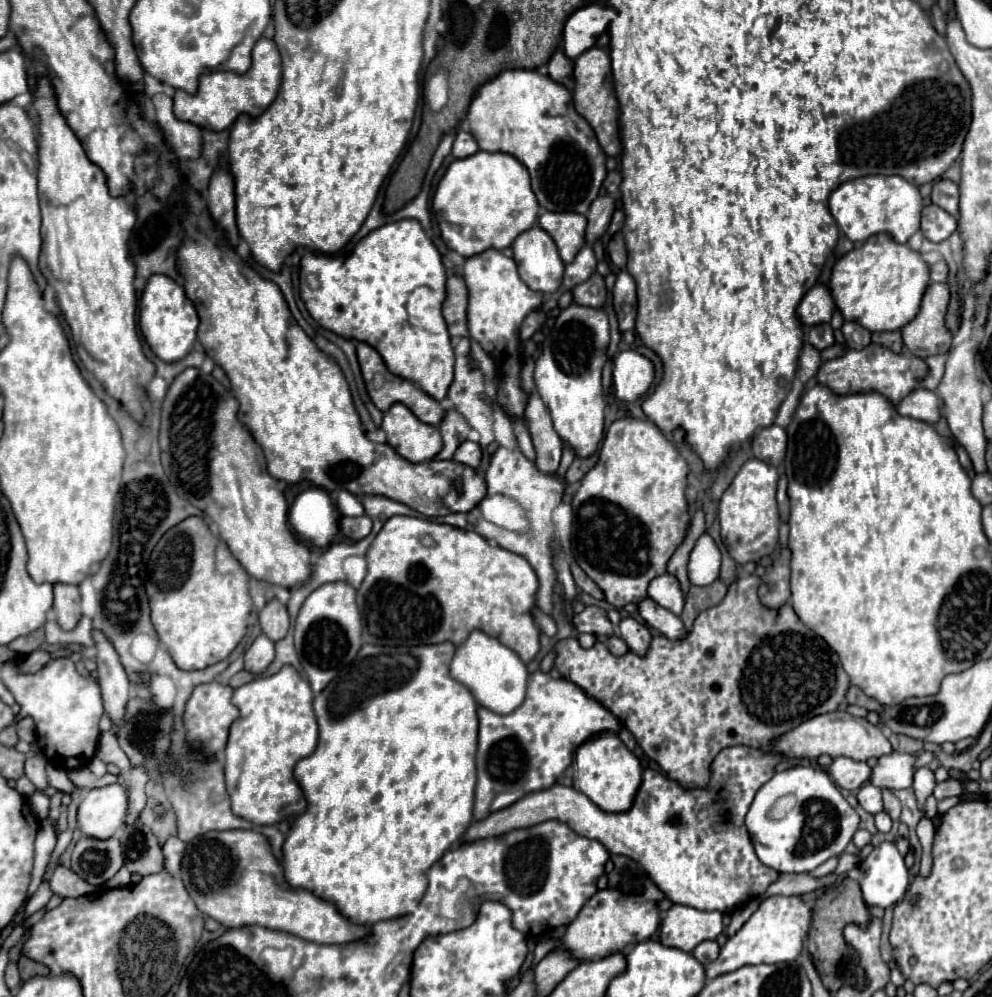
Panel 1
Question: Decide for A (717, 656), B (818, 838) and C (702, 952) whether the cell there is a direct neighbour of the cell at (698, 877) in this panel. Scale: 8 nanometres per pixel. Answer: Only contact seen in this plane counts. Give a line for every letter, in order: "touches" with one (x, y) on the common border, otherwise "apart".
A: touches (711, 766)
B: touches (748, 831)
C: apart

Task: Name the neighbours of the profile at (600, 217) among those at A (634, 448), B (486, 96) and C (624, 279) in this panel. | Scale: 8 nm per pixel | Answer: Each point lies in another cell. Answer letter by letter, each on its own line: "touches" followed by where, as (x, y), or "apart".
A: apart
B: touches (590, 204)
C: apart

